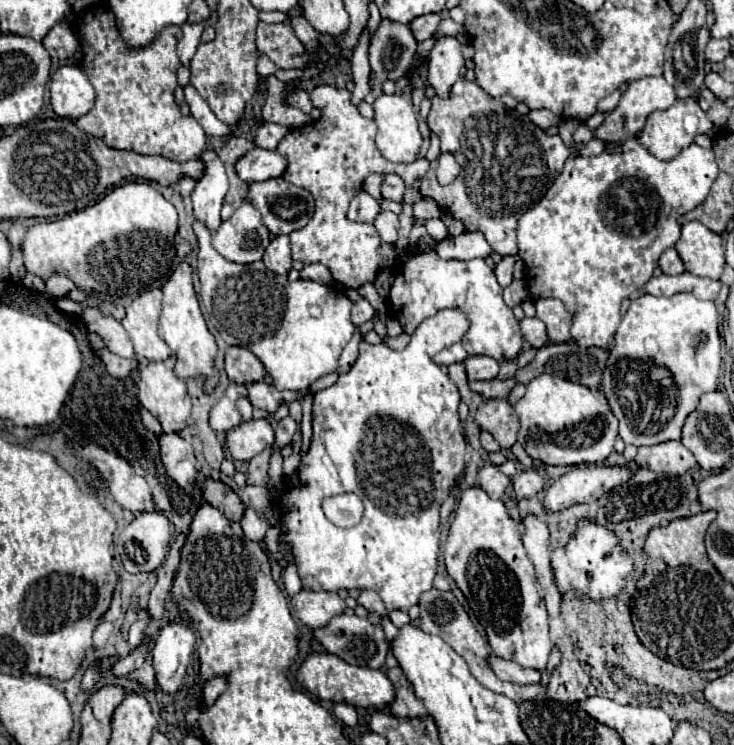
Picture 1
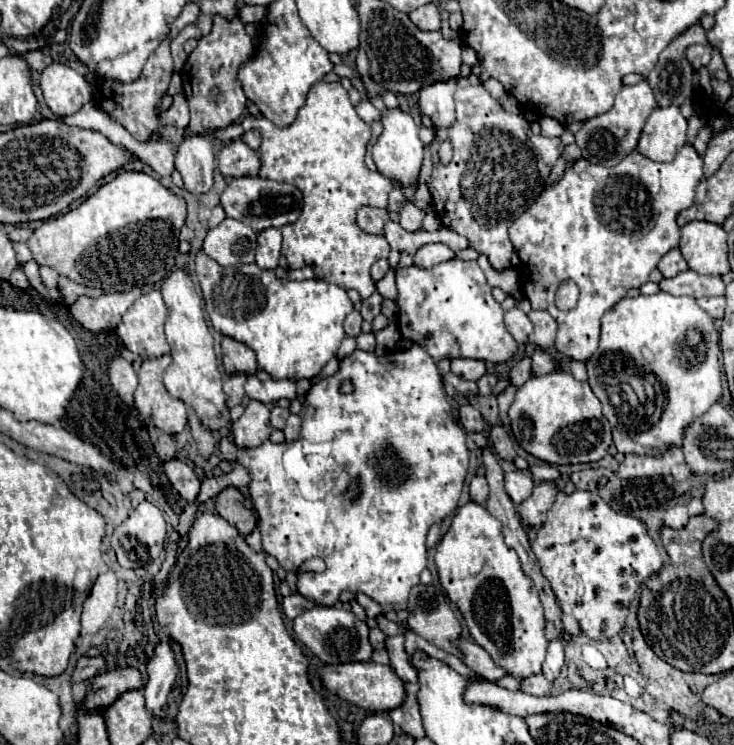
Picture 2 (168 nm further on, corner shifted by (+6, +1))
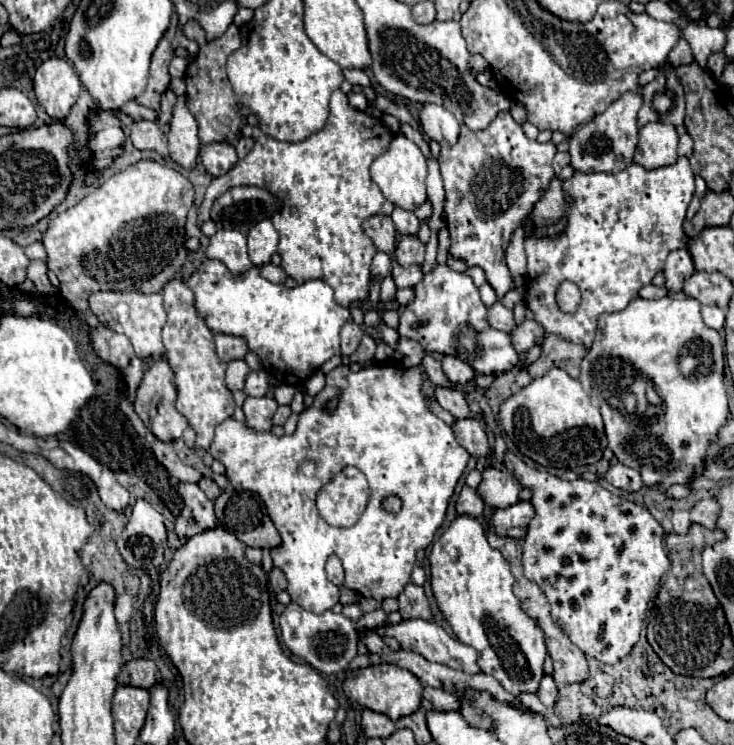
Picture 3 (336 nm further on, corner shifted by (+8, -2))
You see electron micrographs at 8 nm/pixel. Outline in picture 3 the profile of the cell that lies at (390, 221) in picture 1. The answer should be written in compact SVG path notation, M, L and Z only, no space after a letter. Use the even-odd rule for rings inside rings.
M404 234L396 242L394 258L400 266L408 268L410 264L422 264L424 262L424 252L426 252L426 246L424 246L424 242L420 242L418 236Z

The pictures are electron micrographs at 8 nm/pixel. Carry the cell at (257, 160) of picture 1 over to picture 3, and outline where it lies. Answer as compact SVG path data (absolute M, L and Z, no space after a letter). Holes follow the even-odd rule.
M230 142L206 144L206 146L202 146L200 162L208 170L208 174L222 176L238 164L238 154L236 154L236 148Z

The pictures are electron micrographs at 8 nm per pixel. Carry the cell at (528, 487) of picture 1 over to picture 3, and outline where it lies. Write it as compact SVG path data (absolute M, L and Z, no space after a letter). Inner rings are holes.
M486 468L482 472L478 494L482 496L484 504L494 504L496 508L508 508L518 502L520 484L506 470Z

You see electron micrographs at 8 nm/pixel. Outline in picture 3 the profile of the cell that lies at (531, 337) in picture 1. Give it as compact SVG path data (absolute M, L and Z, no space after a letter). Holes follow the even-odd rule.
M496 302L494 306L488 308L488 322L490 322L492 328L502 330L502 332L512 332L516 328L512 310L506 308L506 306L502 306L500 302Z

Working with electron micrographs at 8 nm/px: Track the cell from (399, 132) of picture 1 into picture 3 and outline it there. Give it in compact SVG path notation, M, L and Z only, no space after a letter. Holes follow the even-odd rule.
M396 134L384 154L380 154L370 166L372 180L380 186L382 194L404 210L414 210L426 202L426 158L422 150L404 134Z

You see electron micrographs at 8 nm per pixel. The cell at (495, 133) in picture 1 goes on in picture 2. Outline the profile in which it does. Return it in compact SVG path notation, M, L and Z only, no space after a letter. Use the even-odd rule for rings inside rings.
M460 77L454 99L454 127L438 129L430 145L434 171L428 185L434 197L434 211L442 225L464 235L468 245L486 255L496 271L504 271L510 267L510 257L514 253L508 229L540 195L564 145L560 137L534 135L530 123L522 115L506 113L482 83L472 85L468 79ZM442 141L454 145L454 155L448 165L442 165L438 159L438 145Z

